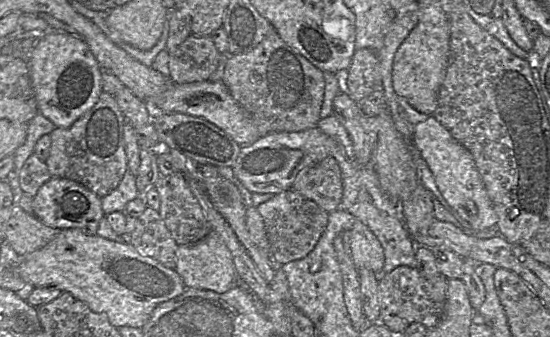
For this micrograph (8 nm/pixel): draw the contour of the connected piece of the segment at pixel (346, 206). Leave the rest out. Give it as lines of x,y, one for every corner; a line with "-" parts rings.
329,115
319,118
317,127
336,141
332,157
340,167
343,186
339,209
348,211
356,219
364,223
374,233
382,246
384,265
380,274
390,272
400,265
416,268
415,248
417,245
406,230
397,204
382,191
372,165
360,166
355,162
350,135
335,116

